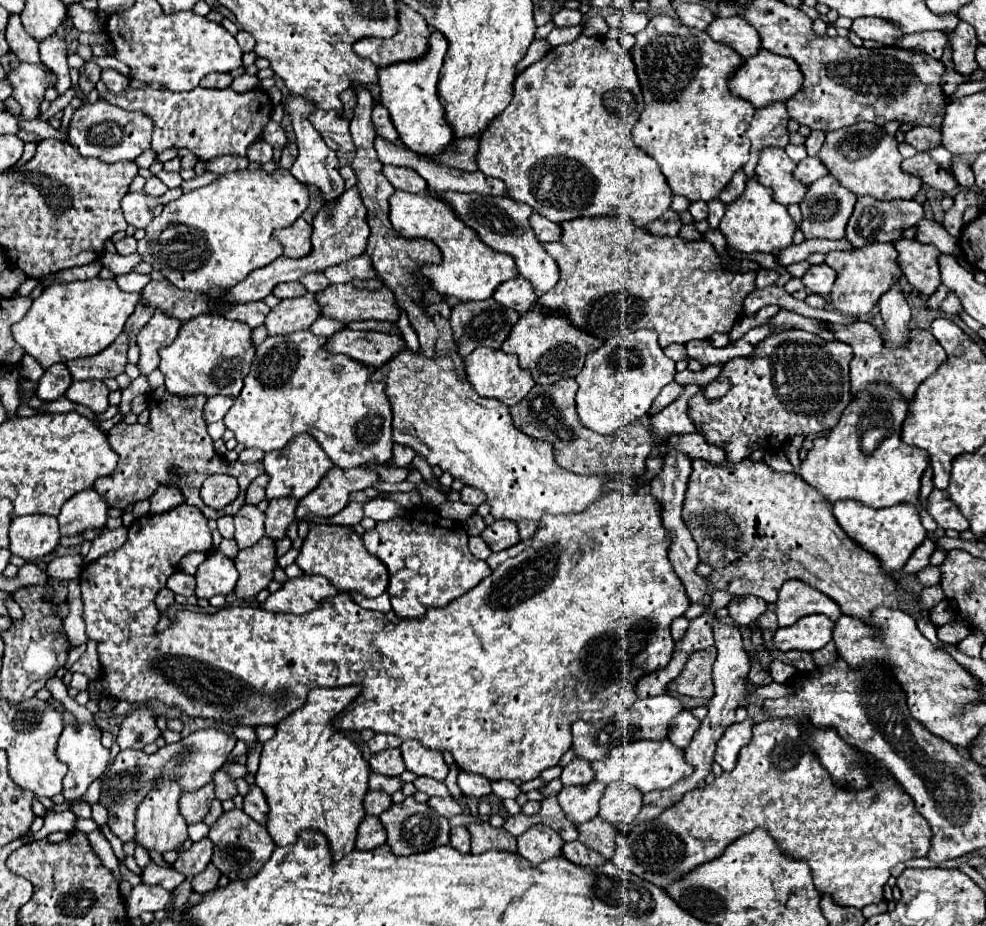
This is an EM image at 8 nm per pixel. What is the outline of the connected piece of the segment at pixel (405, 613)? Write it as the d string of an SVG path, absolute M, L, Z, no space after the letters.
M436 509L426 511L424 517L404 513L390 521L378 521L362 539L366 549L388 567L392 609L406 619L420 617L426 607L444 607L452 603L490 575L488 563L470 553L466 527L440 517Z

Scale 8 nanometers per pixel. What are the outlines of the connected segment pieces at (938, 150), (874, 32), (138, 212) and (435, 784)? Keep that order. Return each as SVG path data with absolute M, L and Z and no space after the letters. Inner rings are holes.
M938 145L938 147L928 149L926 153L928 153L928 155L930 155L942 169L946 169L948 173L952 173L952 157L954 157L954 155L952 155L948 149L944 149L944 147Z
M880 17L854 19L852 31L860 39L872 39L882 45L896 45L896 41L900 41L900 37L904 35L896 23L892 23L888 19L880 19Z
M181 187L169 189L161 197L150 197L150 195L144 195L142 191L140 191L140 193L126 193L126 195L122 197L120 205L122 205L122 211L124 211L126 221L128 221L130 225L134 225L134 227L144 229L144 227L148 227L148 223L152 221L152 217L154 217L154 215L152 215L152 209L154 209L156 205L165 205L177 199L182 194L183 191Z
M416 777L414 787L416 787L418 791L430 795L430 797L432 797L432 795L438 795L438 797L448 797L448 795L450 795L448 789L446 789L446 785L440 783L440 781L436 781L436 779L432 779L432 777Z

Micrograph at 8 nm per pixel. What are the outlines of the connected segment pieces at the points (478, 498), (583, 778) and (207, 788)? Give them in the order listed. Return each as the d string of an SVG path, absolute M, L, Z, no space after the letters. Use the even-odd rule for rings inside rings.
M466 485L462 491L460 491L460 495L462 495L462 501L464 503L470 503L470 505L482 505L484 501L486 501L486 497L484 497L484 493L480 491L480 489L474 489L474 487L470 487L470 485Z
M574 759L568 767L564 767L560 781L564 787L568 785L588 785L594 781L594 771L590 769L590 763L584 763L584 759Z
M212 783L204 785L198 791L182 793L180 797L180 815L186 819L186 823L200 823L210 807L210 801L214 799L214 787Z

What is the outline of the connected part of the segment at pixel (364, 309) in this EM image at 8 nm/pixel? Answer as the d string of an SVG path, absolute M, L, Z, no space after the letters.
M350 283L330 285L328 289L316 293L316 303L320 305L322 317L336 319L344 325L358 319L380 319L392 323L398 321L396 299L386 287L380 291L358 291Z

